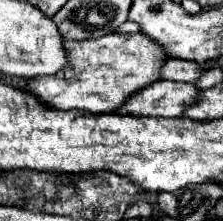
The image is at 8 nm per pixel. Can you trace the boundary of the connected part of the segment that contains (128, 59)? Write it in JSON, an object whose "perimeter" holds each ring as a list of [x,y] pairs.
{"perimeter":[[[110,33],[98,39],[64,41],[64,49],[66,49],[66,59],[68,59],[66,69],[60,69],[56,75],[50,75],[50,77],[36,77],[34,81],[28,81],[28,93],[34,93],[38,101],[42,101],[42,105],[52,107],[52,109],[90,109],[92,113],[112,113],[130,95],[158,81],[160,67],[166,59],[162,49],[142,33],[136,33],[136,35]]]}

